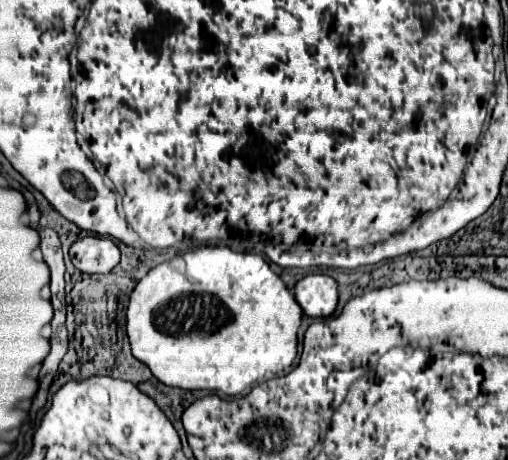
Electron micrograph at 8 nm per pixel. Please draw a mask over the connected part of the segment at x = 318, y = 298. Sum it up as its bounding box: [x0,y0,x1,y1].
[294,275,338,317]

